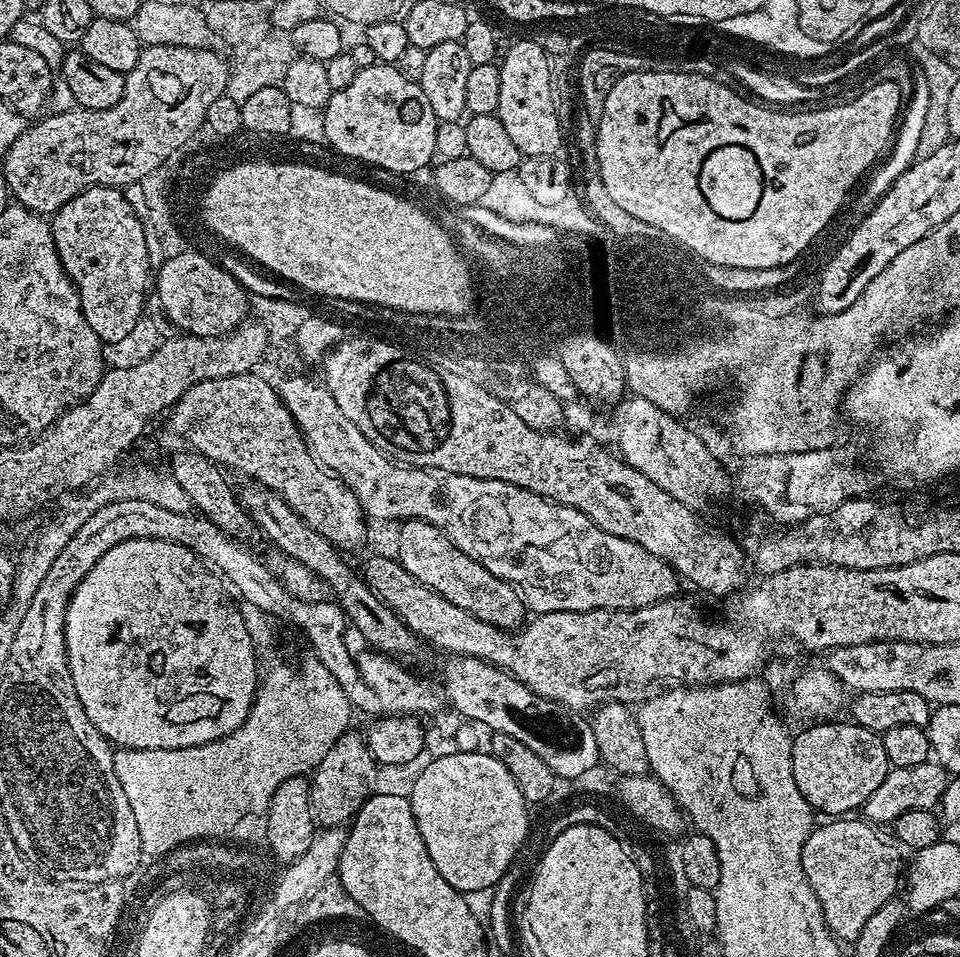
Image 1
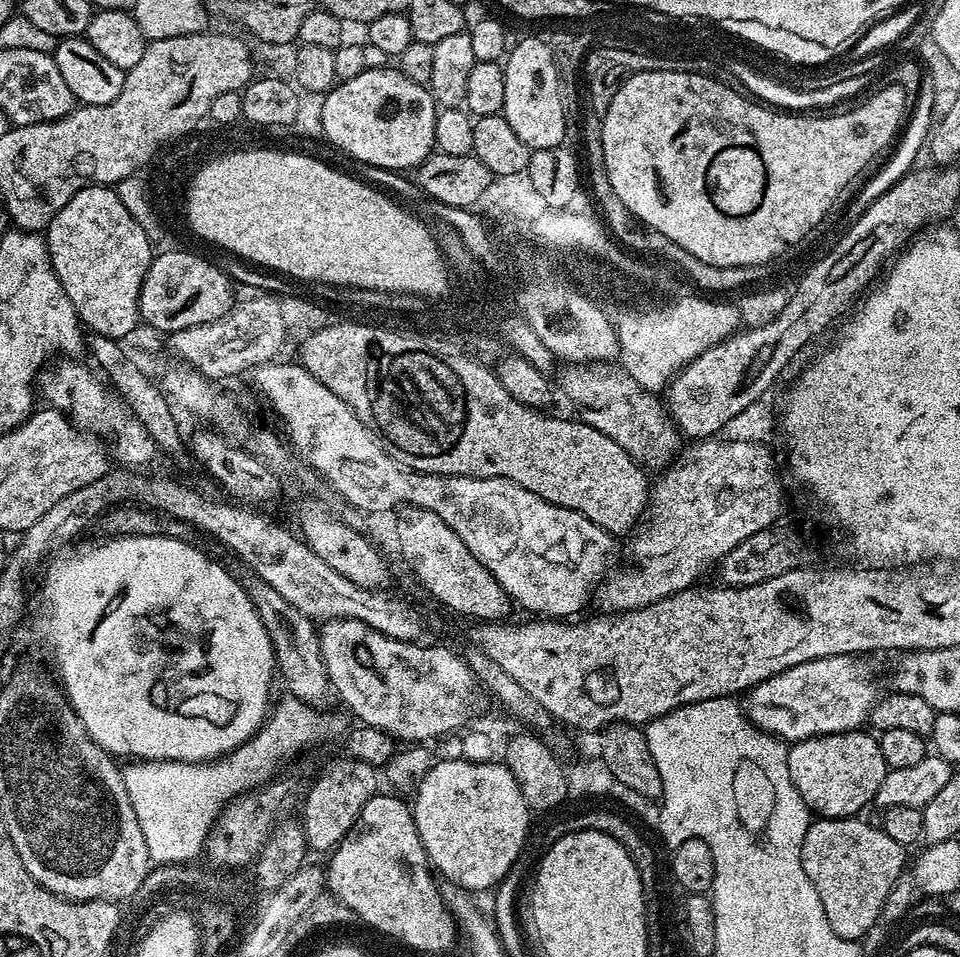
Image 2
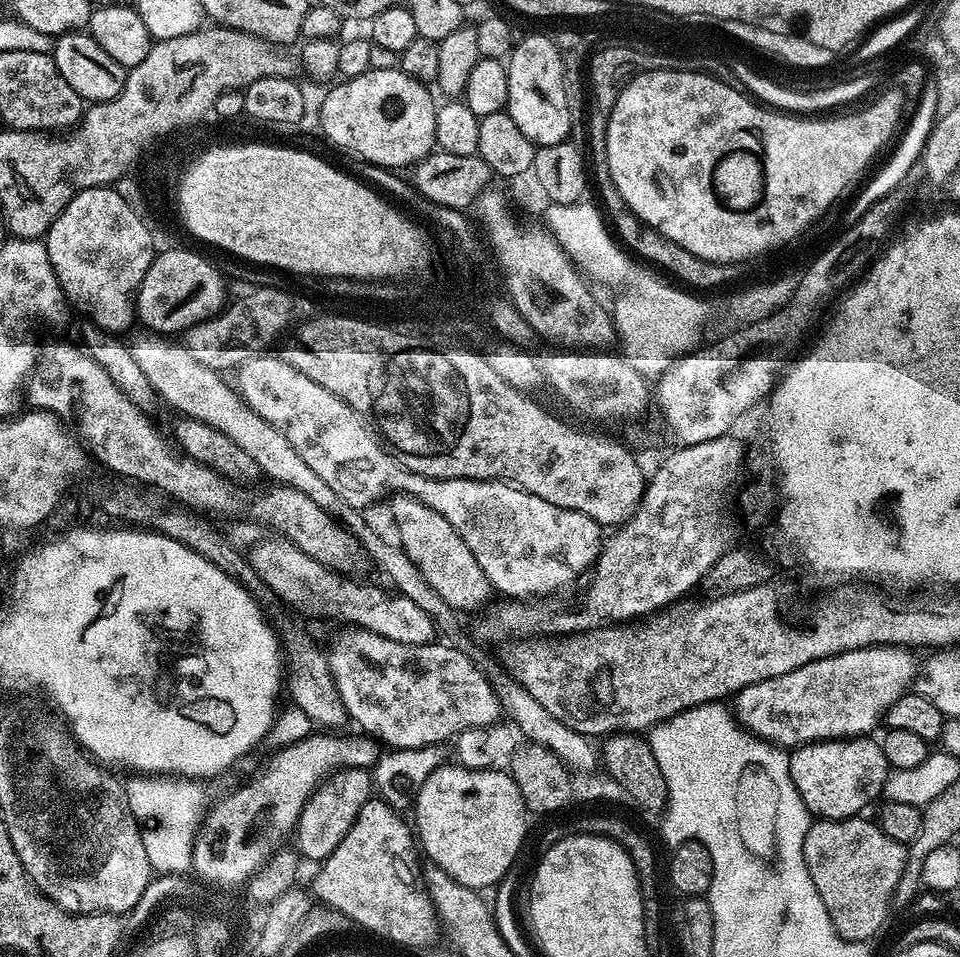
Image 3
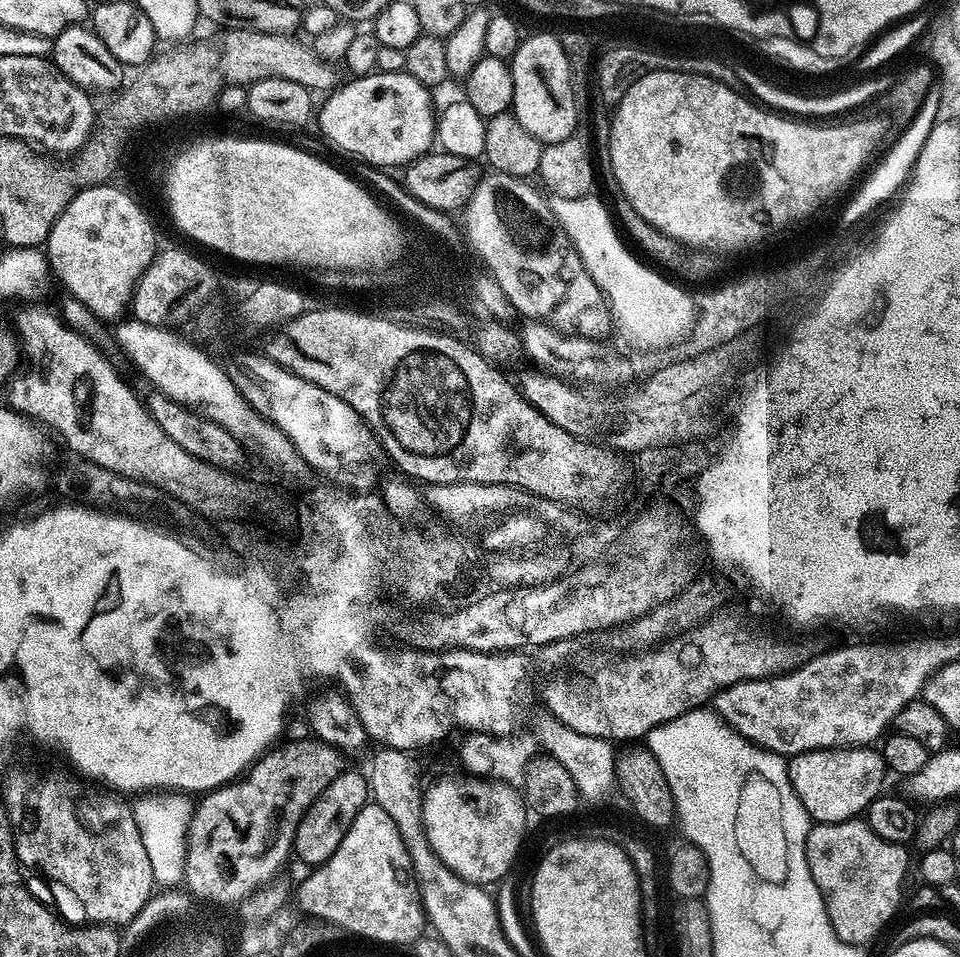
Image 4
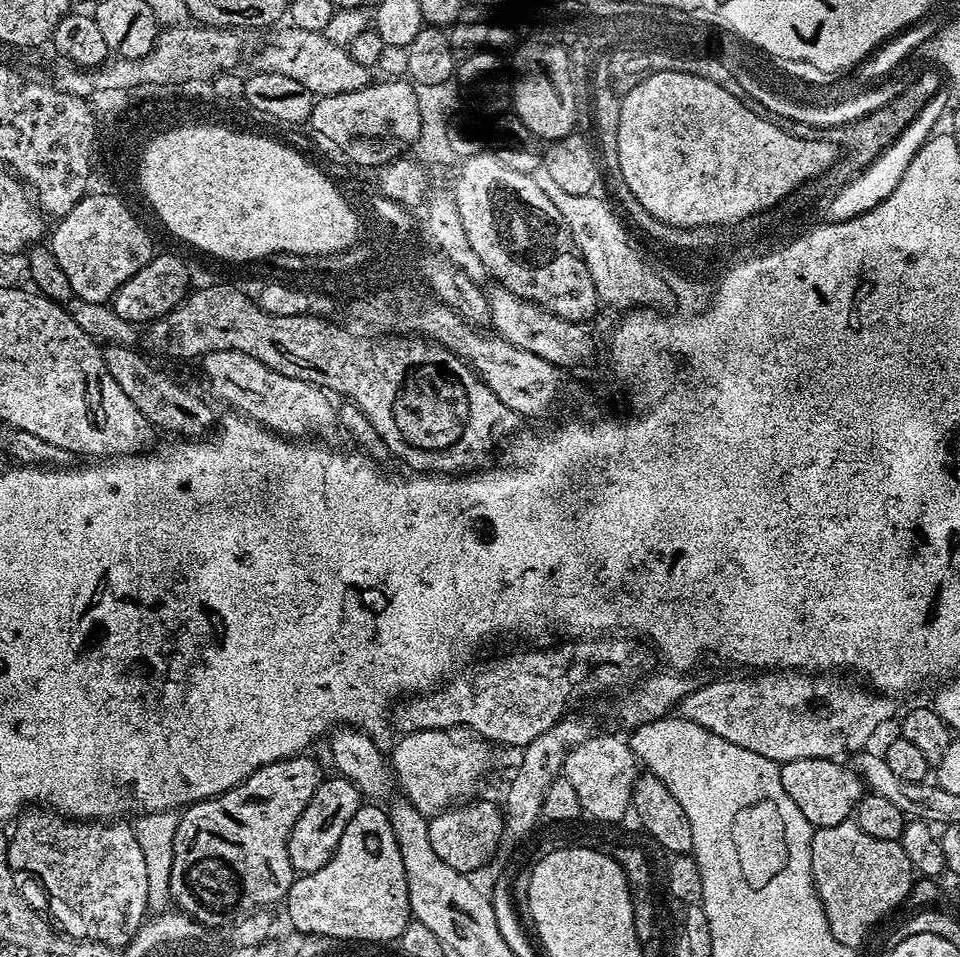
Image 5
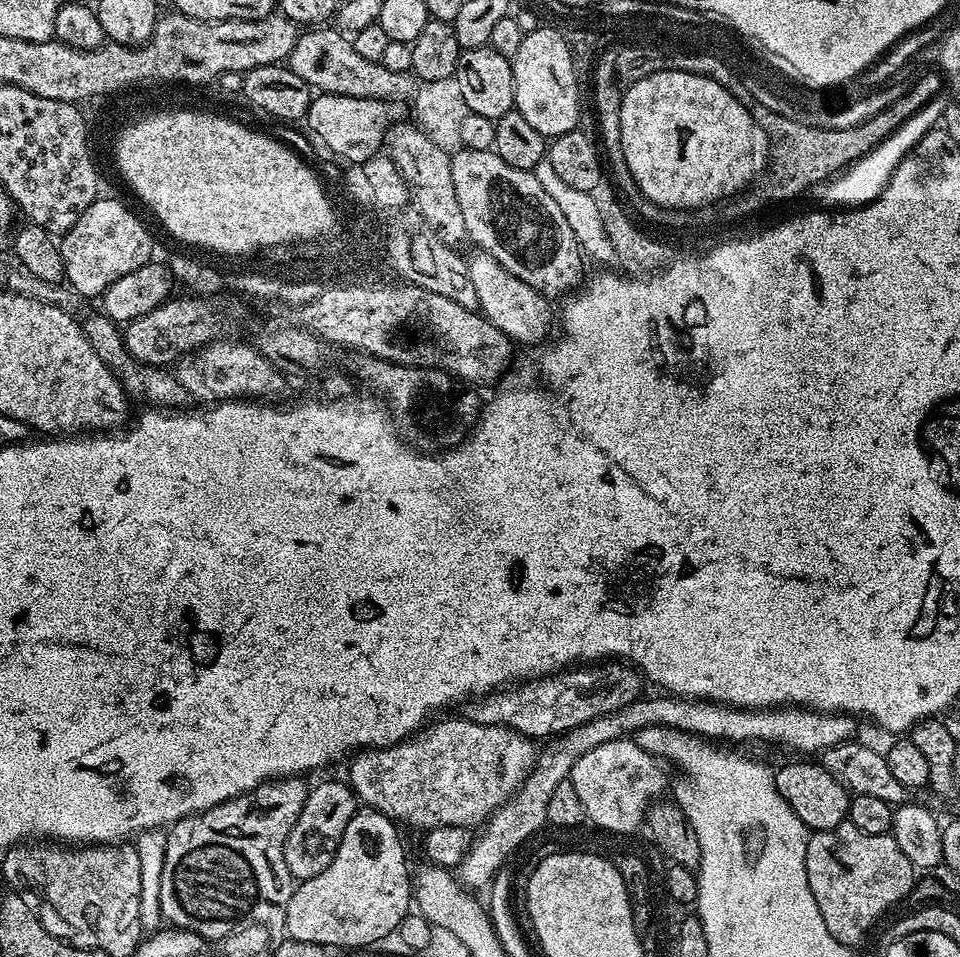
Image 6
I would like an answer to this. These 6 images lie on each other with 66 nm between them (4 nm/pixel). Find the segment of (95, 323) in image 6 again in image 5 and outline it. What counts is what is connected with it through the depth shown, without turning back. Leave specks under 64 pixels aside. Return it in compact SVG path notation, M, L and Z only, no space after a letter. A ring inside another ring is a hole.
M109 343L103 349L106 370L110 370L110 378L118 382L122 394L126 394L126 398L130 398L130 402L142 410L153 429L176 432L172 434L180 438L207 437L217 423L211 406L202 397L195 396L190 389L183 388L178 381L171 380L166 373L159 372L142 353L136 351L135 347L116 343Z

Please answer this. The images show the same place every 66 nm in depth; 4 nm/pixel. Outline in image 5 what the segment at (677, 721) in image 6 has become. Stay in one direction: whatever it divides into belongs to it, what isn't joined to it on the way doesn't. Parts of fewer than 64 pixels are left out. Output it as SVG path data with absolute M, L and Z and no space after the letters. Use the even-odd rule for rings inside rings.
M764 672L754 678L726 678L702 687L695 687L680 701L679 715L704 729L718 734L728 742L751 750L778 764L799 758L837 759L843 755L863 751L878 728L886 723L896 710L889 695L854 686L834 674L807 674L804 672Z

